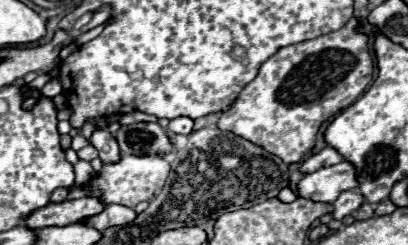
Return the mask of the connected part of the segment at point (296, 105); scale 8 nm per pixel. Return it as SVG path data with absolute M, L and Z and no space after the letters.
M350 18L348 24L336 32L280 48L272 58L262 64L258 76L240 92L234 106L228 112L220 114L218 128L262 146L266 152L282 158L286 164L300 164L304 156L314 150L316 136L322 124L352 106L366 92L366 88L372 84L372 72L372 36L360 30L358 18Z

